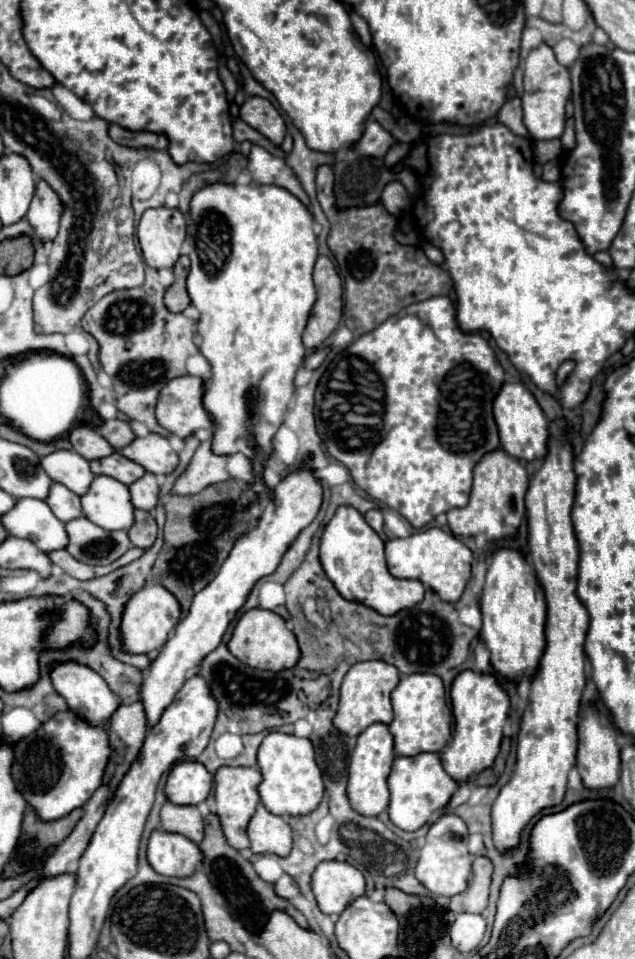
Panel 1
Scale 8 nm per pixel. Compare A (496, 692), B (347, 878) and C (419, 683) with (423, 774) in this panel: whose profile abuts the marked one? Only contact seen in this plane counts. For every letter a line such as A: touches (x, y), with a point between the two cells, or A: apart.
A: touches (446, 769)
B: apart
C: touches (417, 754)

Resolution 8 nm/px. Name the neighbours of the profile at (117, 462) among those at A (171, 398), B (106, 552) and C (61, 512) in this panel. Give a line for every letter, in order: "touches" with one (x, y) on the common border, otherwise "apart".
A: apart
B: apart
C: apart

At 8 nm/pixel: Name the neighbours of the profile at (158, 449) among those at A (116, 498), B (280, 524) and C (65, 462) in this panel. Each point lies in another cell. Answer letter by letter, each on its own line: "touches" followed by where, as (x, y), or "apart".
A: apart
B: apart
C: apart

